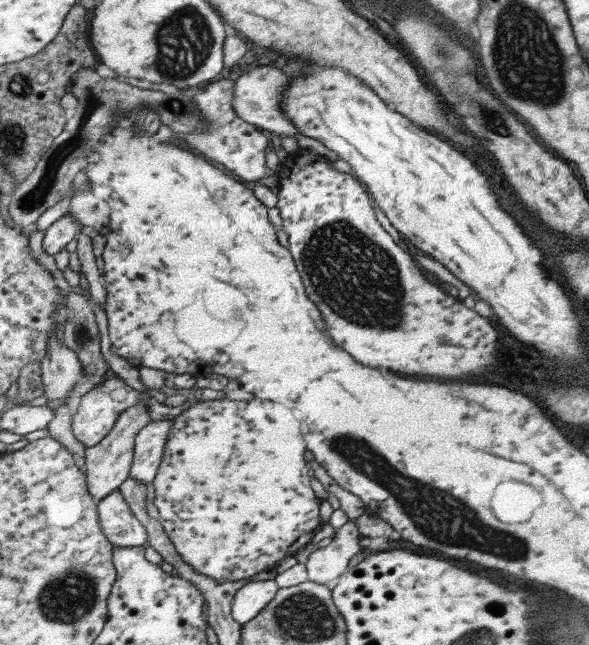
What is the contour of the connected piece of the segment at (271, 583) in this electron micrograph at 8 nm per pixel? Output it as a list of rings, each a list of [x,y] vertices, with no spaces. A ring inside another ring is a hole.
[[[273,579],[250,581],[235,591],[230,616],[240,626],[252,620],[275,596],[278,586]]]

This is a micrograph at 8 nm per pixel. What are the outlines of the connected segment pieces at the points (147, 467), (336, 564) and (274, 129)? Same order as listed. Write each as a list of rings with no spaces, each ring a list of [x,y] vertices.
[[[171,420],[151,421],[139,429],[133,441],[132,463],[128,472],[133,480],[141,484],[152,482],[161,461],[163,445],[167,441],[167,431],[171,429],[171,423]]]
[[[348,519],[347,522],[334,531],[334,535],[329,544],[322,548],[318,547],[309,554],[307,561],[303,564],[305,565],[307,581],[324,585],[327,584],[329,580],[335,580],[335,578],[341,576],[348,567],[349,558],[355,556],[361,548],[359,546],[359,540],[359,532],[354,519]]]
[[[269,65],[257,66],[242,74],[233,83],[231,108],[247,124],[253,124],[258,130],[290,136],[297,133],[293,124],[281,114],[281,93],[289,85],[289,80],[279,69]]]

